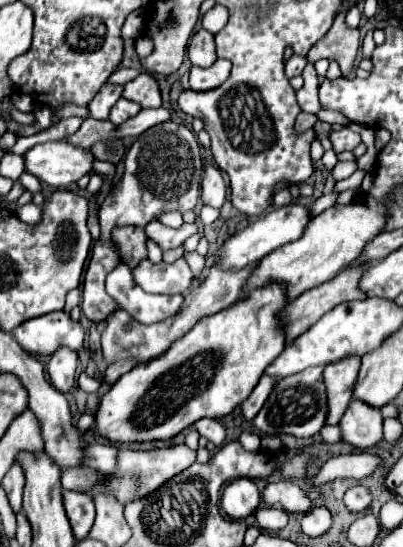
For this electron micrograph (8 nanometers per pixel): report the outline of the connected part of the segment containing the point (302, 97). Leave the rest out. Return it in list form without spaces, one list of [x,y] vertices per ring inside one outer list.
[[[308,63],[302,71],[302,77],[304,77],[304,85],[300,91],[296,91],[298,95],[298,105],[302,111],[306,113],[318,113],[322,107],[320,107],[320,99],[318,99],[318,75],[314,71],[314,65]]]

